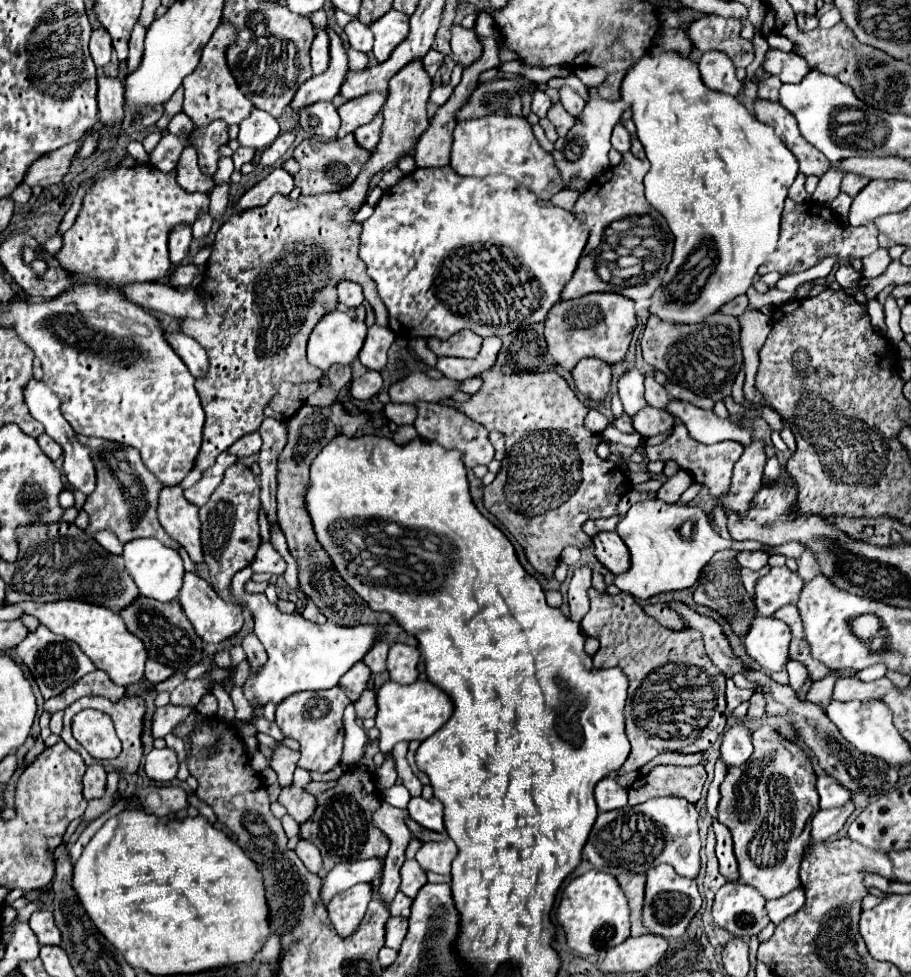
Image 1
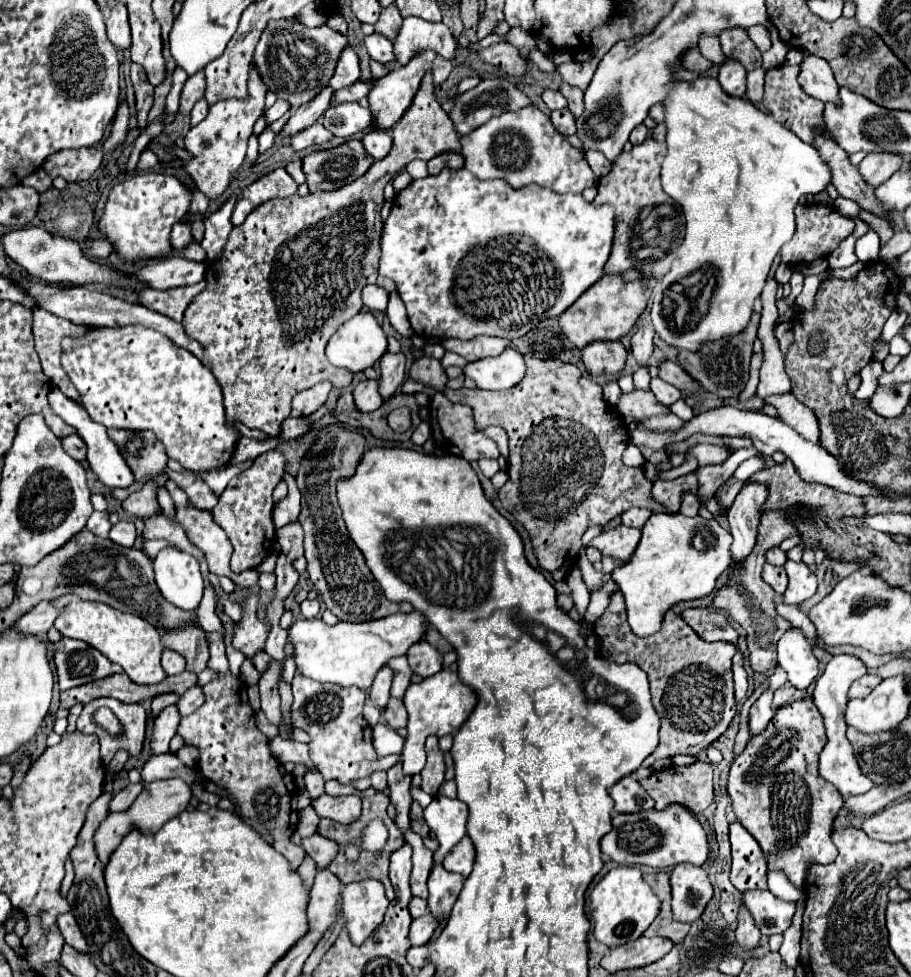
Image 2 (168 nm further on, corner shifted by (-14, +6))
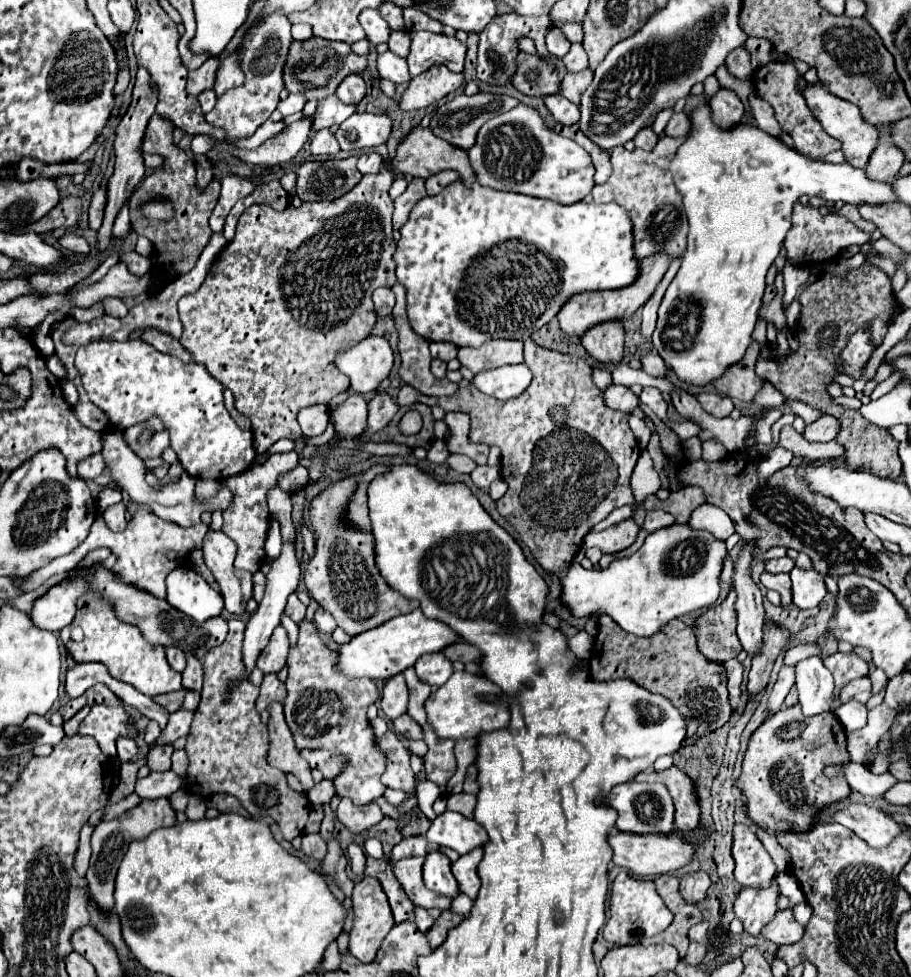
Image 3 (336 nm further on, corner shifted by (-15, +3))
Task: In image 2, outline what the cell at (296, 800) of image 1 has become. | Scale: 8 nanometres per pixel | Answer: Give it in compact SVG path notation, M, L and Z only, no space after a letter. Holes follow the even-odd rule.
M324 794L318 800L314 800L312 806L320 818L330 818L340 824L350 824L356 822L358 814L362 812L362 798L360 794L338 796L338 798Z

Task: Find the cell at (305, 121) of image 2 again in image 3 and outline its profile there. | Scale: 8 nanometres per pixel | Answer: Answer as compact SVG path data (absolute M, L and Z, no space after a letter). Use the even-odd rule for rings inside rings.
M303 117L291 123L289 127L285 127L281 133L277 133L269 141L265 141L261 147L251 151L235 149L233 155L237 155L241 161L251 165L273 167L273 165L289 163L299 153L303 143L309 139L311 127L313 127L313 117Z

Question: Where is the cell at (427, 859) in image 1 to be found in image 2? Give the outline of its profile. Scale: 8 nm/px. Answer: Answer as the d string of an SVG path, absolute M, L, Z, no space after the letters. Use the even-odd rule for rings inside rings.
M464 836L460 840L460 844L454 846L454 850L444 858L442 864L448 872L456 872L456 874L462 874L464 878L468 878L472 872L472 866L474 866L474 858L476 858L474 844L472 844L470 836Z

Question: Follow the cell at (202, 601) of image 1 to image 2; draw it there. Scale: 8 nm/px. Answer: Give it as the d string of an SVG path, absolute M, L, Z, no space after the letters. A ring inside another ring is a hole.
M257 594L248 596L242 604L242 622L234 626L232 646L236 646L240 652L244 652L248 660L252 660L258 652L264 650L268 630L270 630L268 624L257 618L257 606Z

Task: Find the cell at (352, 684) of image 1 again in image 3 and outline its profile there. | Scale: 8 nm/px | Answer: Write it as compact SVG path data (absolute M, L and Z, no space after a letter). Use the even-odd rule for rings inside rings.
M399 673L385 683L381 699L379 699L379 709L389 719L395 719L405 713L405 707L407 707L407 685L405 685L403 675Z

